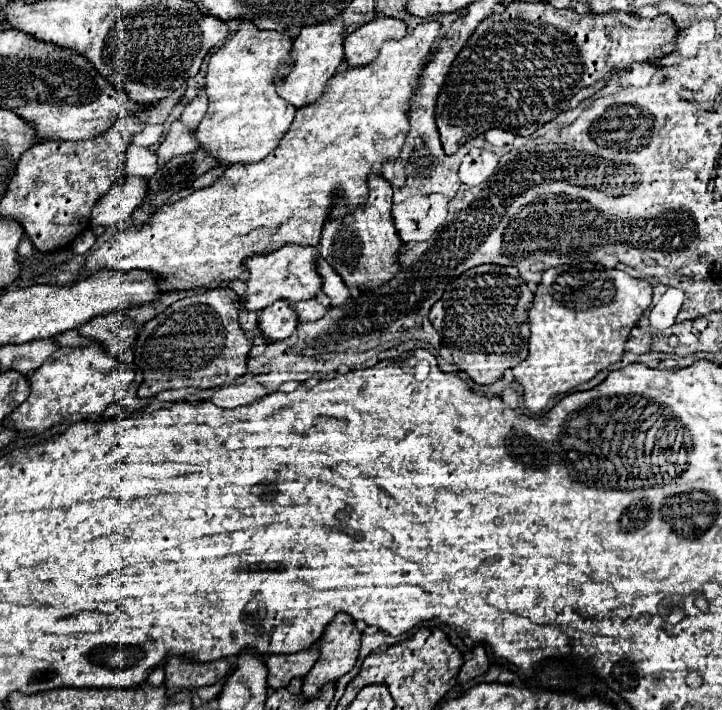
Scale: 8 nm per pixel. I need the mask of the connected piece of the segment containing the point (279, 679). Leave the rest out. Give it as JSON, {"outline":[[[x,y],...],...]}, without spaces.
{"outline":[[[312,646],[308,650],[296,652],[296,654],[276,654],[276,656],[268,656],[266,658],[266,666],[268,666],[268,688],[278,690],[288,686],[288,682],[292,678],[302,678],[312,664],[316,662],[318,656],[318,648]]]}

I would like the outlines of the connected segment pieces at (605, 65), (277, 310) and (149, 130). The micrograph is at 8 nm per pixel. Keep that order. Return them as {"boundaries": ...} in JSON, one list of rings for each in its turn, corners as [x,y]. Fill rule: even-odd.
{"boundaries":[[[[514,2],[504,12],[488,16],[466,42],[466,48],[454,60],[436,106],[436,124],[446,154],[454,154],[466,140],[480,136],[490,128],[502,128],[518,136],[534,134],[542,124],[558,114],[576,108],[582,100],[594,96],[620,70],[632,64],[658,66],[666,44],[674,44],[680,28],[670,16],[638,18],[632,14],[590,14],[580,16],[572,8],[556,8],[550,2]]],[[[278,300],[260,314],[260,330],[266,340],[284,340],[298,326],[298,314],[288,300]]],[[[144,126],[142,132],[132,136],[132,144],[136,146],[154,146],[156,142],[160,142],[164,134],[164,126]]]]}

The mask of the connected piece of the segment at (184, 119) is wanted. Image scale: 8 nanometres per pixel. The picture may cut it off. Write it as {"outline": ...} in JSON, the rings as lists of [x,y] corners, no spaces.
{"outline":[[[202,90],[202,92],[186,106],[186,110],[184,110],[182,116],[180,116],[180,122],[182,122],[184,126],[188,126],[190,130],[194,130],[194,128],[200,124],[206,108],[208,108],[208,100],[206,100],[206,92]]]}

